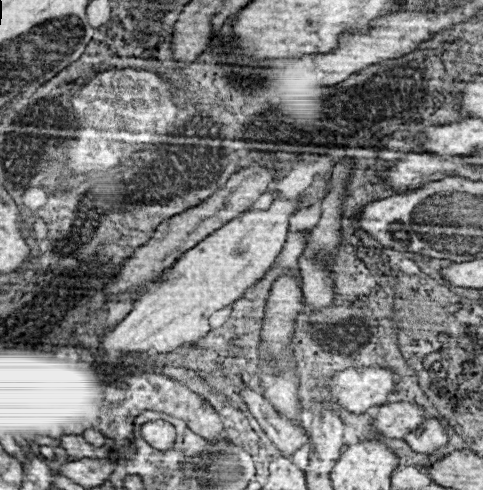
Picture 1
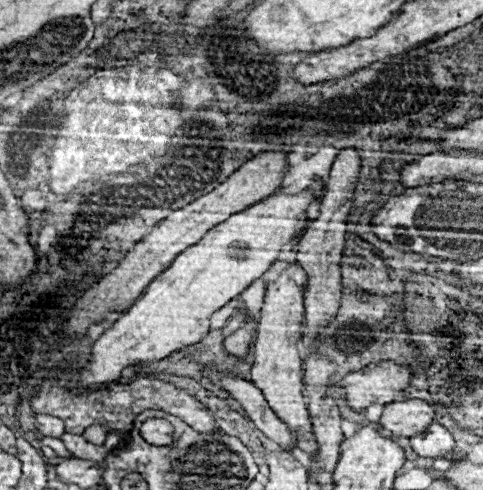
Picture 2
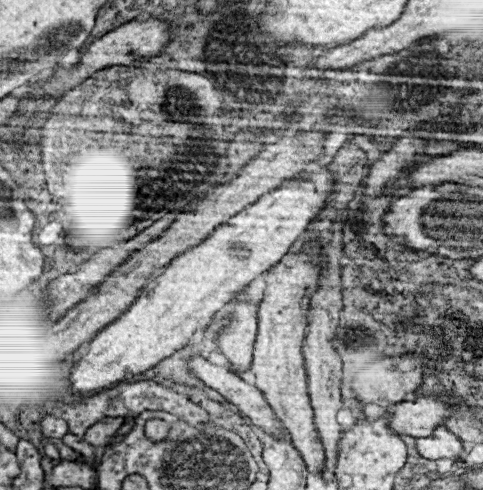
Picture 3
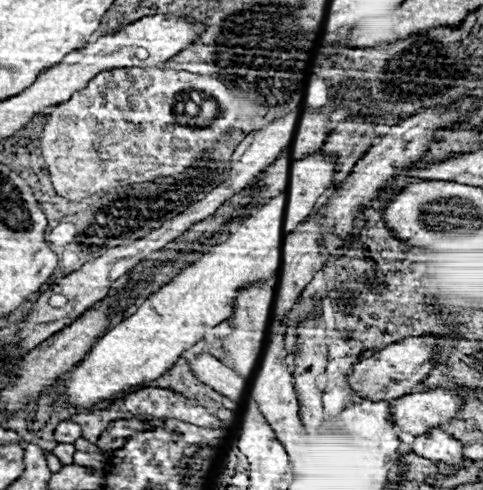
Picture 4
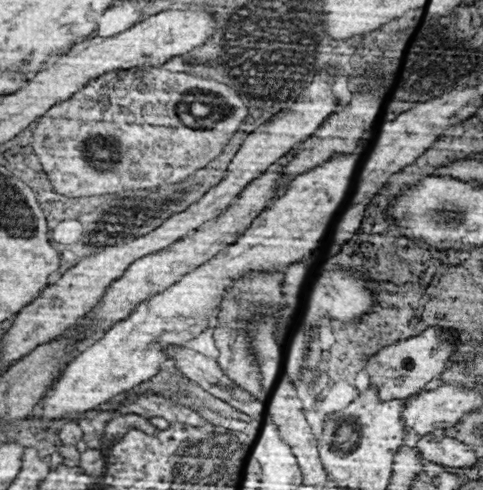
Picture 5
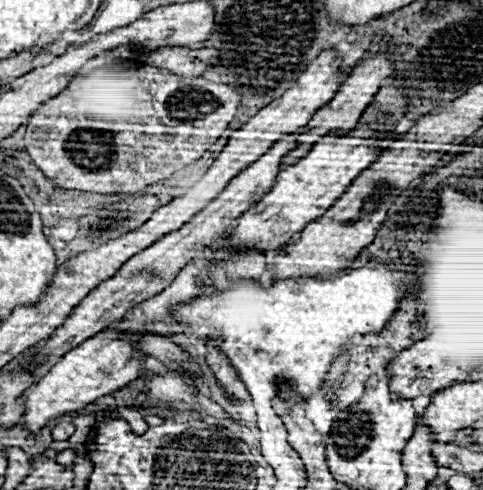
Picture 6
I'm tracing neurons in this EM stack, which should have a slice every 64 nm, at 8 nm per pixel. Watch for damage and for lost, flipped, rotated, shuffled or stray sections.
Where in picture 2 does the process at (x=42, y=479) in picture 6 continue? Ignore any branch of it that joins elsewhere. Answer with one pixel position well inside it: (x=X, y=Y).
(x=88, y=475)

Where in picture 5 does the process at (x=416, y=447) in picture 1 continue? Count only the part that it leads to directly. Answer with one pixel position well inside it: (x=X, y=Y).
(x=442, y=450)

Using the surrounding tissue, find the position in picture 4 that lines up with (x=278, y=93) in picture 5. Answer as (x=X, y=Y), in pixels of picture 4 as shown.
(x=281, y=93)

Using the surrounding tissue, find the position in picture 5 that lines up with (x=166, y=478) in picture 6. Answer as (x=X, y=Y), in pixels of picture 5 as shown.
(x=182, y=484)

